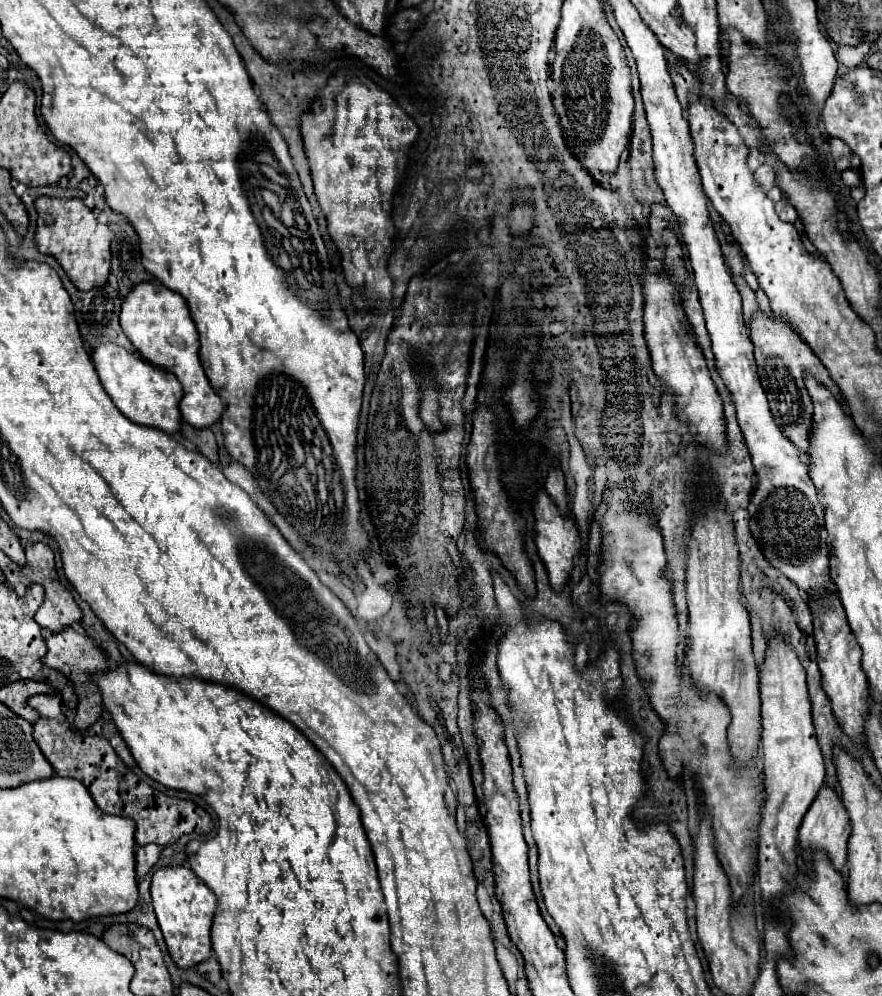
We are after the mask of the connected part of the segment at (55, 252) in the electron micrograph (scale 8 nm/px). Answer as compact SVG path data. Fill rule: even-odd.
M40 196L34 202L38 210L36 226L36 246L42 254L54 256L66 270L68 278L78 290L90 290L102 286L110 272L110 242L114 238L110 224L98 222L92 208L88 208L80 198L48 198Z

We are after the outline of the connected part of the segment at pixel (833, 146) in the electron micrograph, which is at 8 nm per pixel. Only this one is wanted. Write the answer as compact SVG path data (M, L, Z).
M830 138L830 158L832 158L832 168L836 174L842 174L846 168L850 168L850 156L852 152L846 148L846 144L838 138Z

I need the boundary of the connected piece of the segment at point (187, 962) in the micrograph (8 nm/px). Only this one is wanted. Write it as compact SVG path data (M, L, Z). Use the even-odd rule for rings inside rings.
M166 866L158 868L152 876L152 904L164 934L168 952L180 968L192 968L212 956L210 928L216 912L214 892L190 870L184 866Z

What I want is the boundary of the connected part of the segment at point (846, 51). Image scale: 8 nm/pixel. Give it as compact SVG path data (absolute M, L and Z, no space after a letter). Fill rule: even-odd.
M838 46L838 52L836 52L836 56L838 56L838 60L842 62L842 64L846 64L846 66L858 66L862 60L864 60L864 56L854 56L852 54L854 52L854 48L852 46Z

